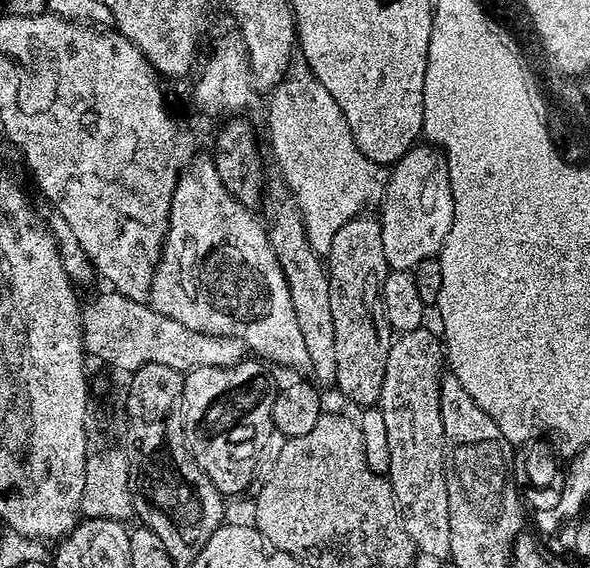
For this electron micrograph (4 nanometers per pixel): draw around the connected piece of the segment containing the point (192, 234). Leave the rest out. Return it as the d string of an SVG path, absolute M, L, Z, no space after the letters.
M213 158L197 159L178 178L170 206L166 244L162 246L162 256L158 258L158 267L152 277L148 304L156 313L172 317L172 321L180 321L180 325L188 325L188 329L244 341L247 352L254 354L255 351L259 355L255 356L267 364L309 368L308 350L297 325L288 281L284 281L280 261L276 261L263 220L228 193Z

